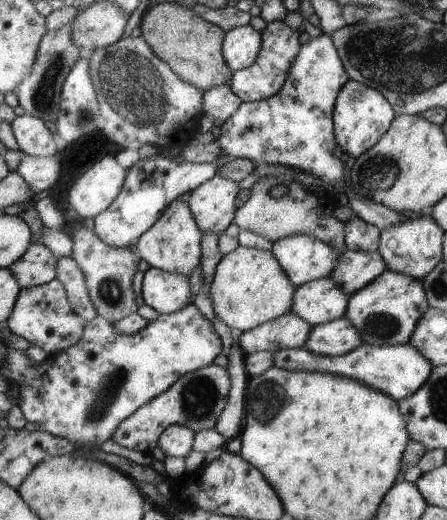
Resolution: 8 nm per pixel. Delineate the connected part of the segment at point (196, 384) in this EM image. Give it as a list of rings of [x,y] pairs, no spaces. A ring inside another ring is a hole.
[[[212,363],[179,378],[173,387],[140,407],[131,417],[121,423],[113,434],[113,441],[123,447],[151,454],[157,449],[163,432],[173,424],[185,424],[196,432],[215,428],[221,414],[226,410],[232,379],[227,368]]]

